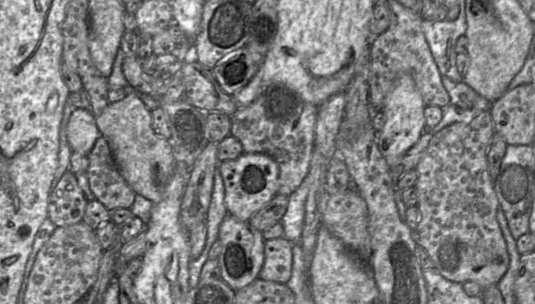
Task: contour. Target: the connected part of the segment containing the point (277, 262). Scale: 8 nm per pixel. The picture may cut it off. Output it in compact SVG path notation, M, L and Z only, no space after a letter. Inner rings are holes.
M284 237L265 241L260 279L282 284L288 282L292 273L292 245Z

